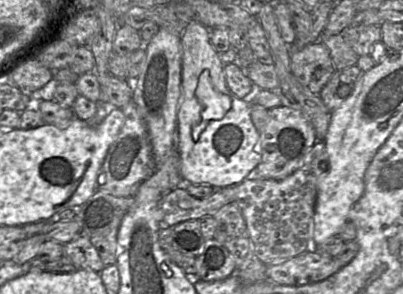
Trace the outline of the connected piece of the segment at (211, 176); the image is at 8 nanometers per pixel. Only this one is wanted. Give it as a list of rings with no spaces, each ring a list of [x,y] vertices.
[[[191,21],[180,35],[182,47],[182,93],[177,109],[179,133],[180,173],[183,179],[192,184],[203,184],[221,189],[243,182],[252,169],[261,161],[260,133],[251,120],[251,109],[260,105],[266,109],[282,106],[278,95],[262,90],[253,100],[247,102],[237,98],[228,88],[224,65],[219,53],[210,41],[210,30],[198,21]]]

